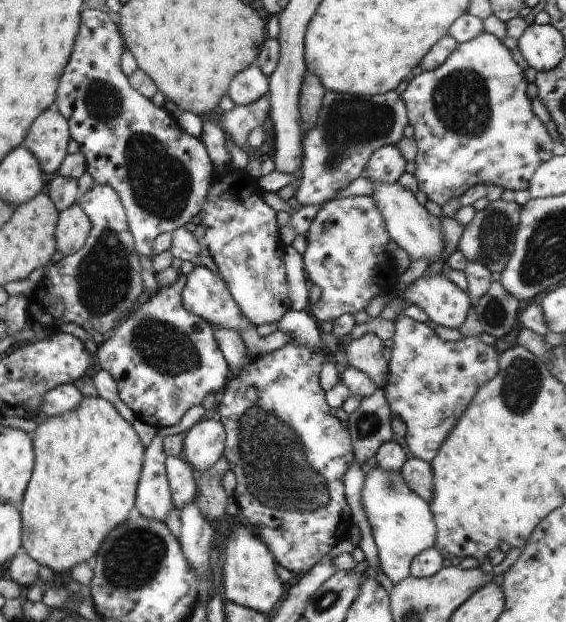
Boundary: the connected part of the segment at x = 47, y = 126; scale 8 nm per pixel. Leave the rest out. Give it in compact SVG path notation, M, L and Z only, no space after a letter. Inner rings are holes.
M47 109L30 126L25 138L26 146L41 162L43 172L55 174L67 156L69 127L67 119L58 110Z

